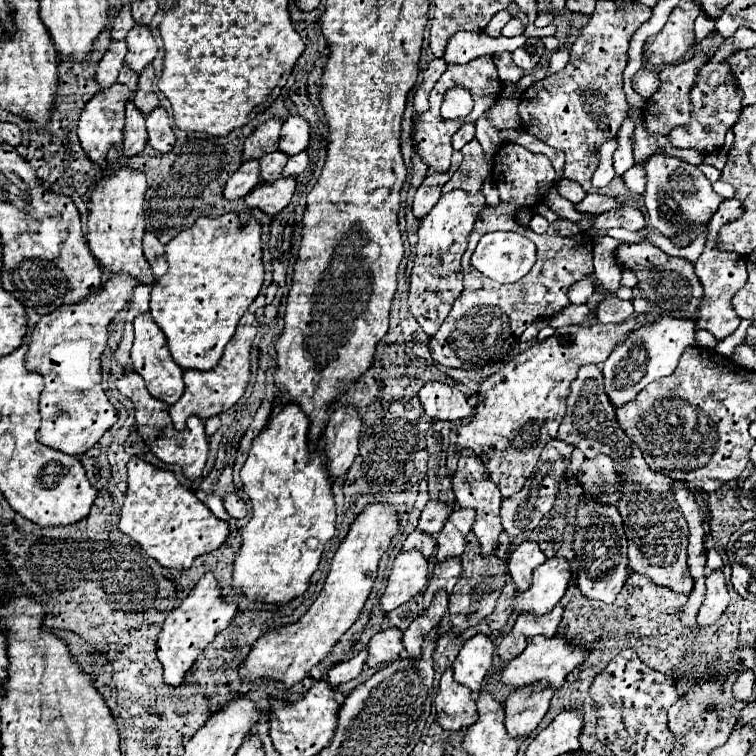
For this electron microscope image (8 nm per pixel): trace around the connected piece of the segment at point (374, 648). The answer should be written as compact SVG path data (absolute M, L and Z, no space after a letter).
M390 627L386 631L376 633L368 643L366 665L378 667L378 665L386 665L386 663L396 661L400 657L400 653L404 651L400 637L402 637L402 631L396 627Z

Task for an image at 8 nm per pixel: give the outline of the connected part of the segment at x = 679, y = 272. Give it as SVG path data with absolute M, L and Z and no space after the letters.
M648 241L638 243L634 249L630 249L630 245L624 243L618 249L616 257L624 269L632 269L638 275L640 279L638 289L640 293L646 295L646 299L652 305L658 305L662 311L676 313L676 315L692 315L698 311L704 291L702 291L700 279L694 273L694 265L690 261L680 259L680 257L668 257L666 253L662 253L658 247L654 247Z

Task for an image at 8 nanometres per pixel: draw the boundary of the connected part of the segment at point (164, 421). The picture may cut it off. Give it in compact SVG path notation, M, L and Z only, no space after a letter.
M126 371L124 375L120 375L118 381L116 381L116 387L118 387L118 391L124 397L128 397L134 403L136 429L138 429L140 437L144 439L144 443L150 447L150 451L158 459L162 459L164 463L180 465L186 479L200 477L202 467L204 467L206 457L208 457L208 437L204 433L204 423L198 417L190 417L186 429L184 431L176 431L172 421L170 421L170 415L168 415L168 405L158 401L158 399L154 399L154 397L150 397L142 377L138 377L138 373L134 373L134 371Z

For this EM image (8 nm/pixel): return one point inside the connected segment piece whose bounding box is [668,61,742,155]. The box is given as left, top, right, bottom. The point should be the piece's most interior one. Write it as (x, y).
(715, 99)

